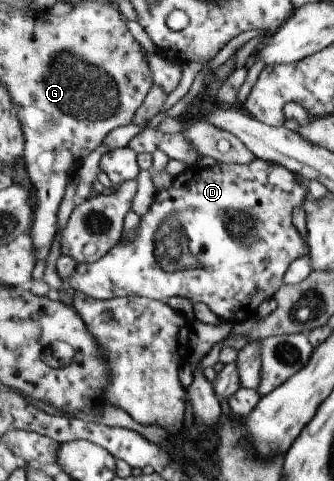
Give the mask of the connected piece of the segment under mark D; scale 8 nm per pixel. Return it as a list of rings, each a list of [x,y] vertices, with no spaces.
[[[259,158],[254,159],[248,165],[230,165],[230,163],[222,163],[216,161],[211,167],[192,166],[186,168],[183,174],[176,174],[172,187],[156,192],[156,196],[148,211],[141,217],[141,224],[137,231],[137,235],[132,242],[120,243],[114,249],[111,249],[102,259],[92,262],[91,264],[79,264],[77,271],[73,273],[71,278],[66,282],[74,289],[75,292],[81,291],[91,295],[99,300],[113,300],[114,298],[127,298],[134,296],[142,296],[153,300],[166,301],[174,295],[188,298],[192,303],[204,303],[218,317],[220,321],[229,322],[230,324],[243,323],[248,319],[256,320],[258,315],[258,307],[267,299],[273,299],[276,293],[284,285],[284,275],[288,271],[288,267],[292,265],[292,261],[296,261],[298,257],[310,255],[310,247],[308,243],[304,243],[300,231],[294,225],[294,211],[300,209],[310,198],[308,187],[305,179],[298,179],[298,175],[294,175],[290,169],[285,166],[274,164]]]

